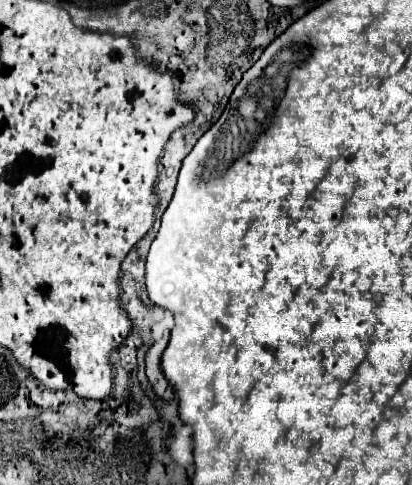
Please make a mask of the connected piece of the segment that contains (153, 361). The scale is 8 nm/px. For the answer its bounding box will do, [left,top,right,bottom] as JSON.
[145,334,173,402]

